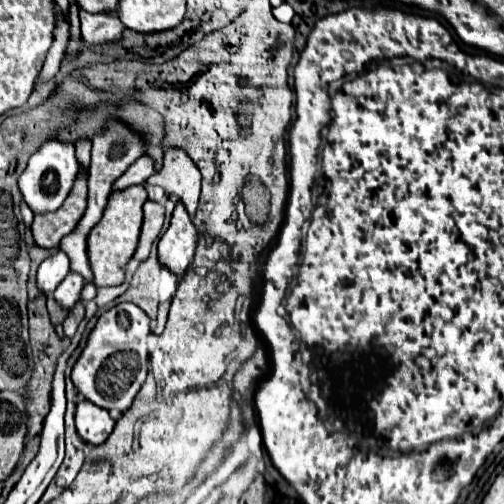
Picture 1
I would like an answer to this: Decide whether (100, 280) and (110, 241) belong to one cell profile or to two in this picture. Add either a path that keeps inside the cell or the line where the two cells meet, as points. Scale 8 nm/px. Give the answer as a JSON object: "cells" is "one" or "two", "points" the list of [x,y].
{"cells":"one","points":[[100,279]]}

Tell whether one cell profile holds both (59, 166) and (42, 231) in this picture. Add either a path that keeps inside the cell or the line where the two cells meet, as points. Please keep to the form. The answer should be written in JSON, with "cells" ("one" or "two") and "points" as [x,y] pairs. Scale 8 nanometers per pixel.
{"cells":"two","points":[[34,215],[55,213],[63,205],[63,202],[66,202],[67,196],[69,196],[71,190],[73,189],[75,180],[79,175],[80,169]]}

